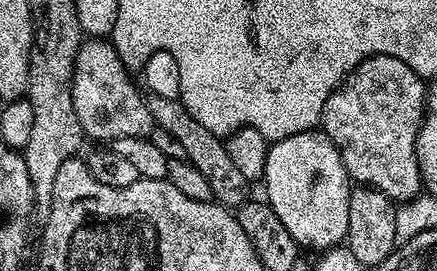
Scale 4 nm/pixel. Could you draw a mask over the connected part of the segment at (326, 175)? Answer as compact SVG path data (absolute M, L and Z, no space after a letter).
M318 129L306 130L297 136L270 143L261 182L262 185L267 185L266 202L273 208L273 212L277 212L281 224L289 228L289 236L293 236L300 248L307 249L308 246L315 250L314 252L322 252L340 245L346 239L349 228L349 196L353 183L347 177L347 169L337 148L328 140L326 134Z

